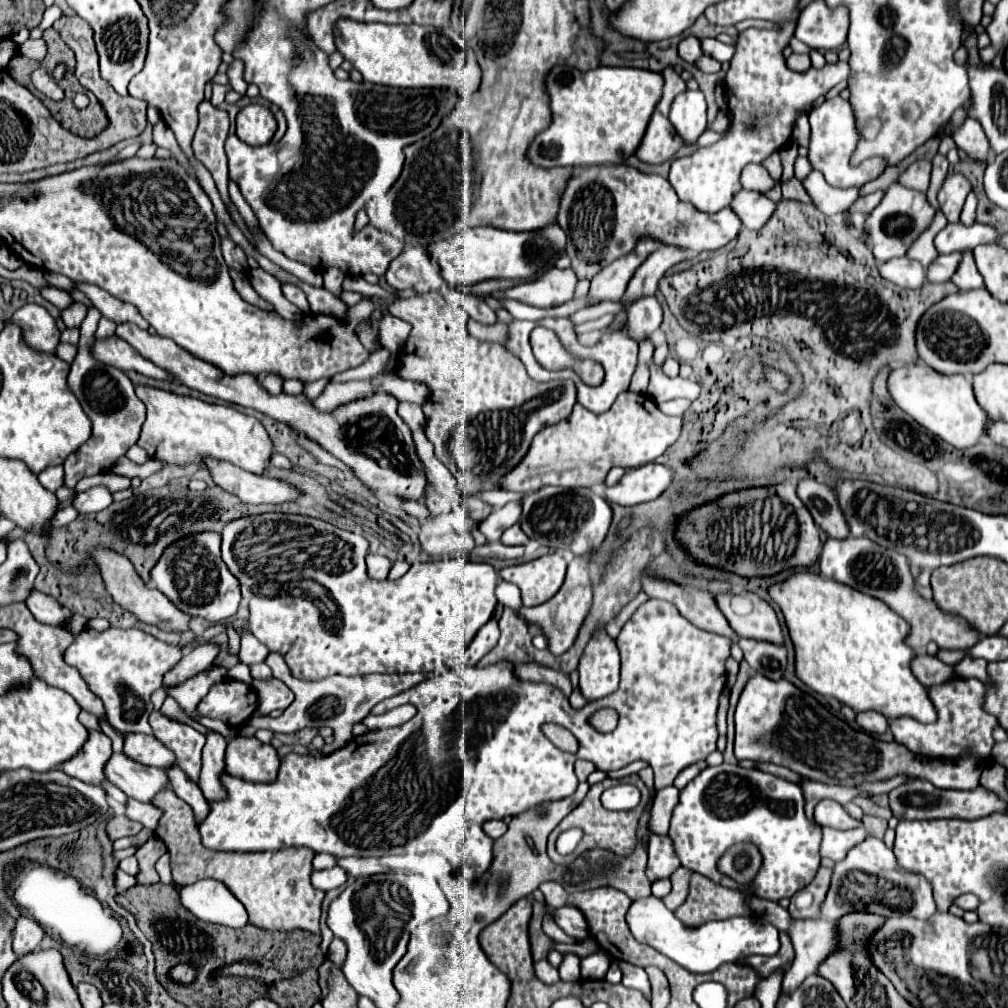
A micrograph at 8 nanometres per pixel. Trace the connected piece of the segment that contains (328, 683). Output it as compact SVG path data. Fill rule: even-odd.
M269 653L267 661L265 661L273 675L277 679L281 679L293 693L295 693L295 699L293 703L281 713L281 717L255 717L251 721L247 721L243 725L243 729L239 731L241 737L255 737L255 733L259 729L269 729L273 733L295 733L303 727L309 727L309 725L327 725L331 727L334 732L335 741L332 744L325 744L319 751L324 755L329 755L341 749L345 746L345 743L353 737L351 735L351 729L355 723L359 723L361 719L365 719L371 711L373 705L377 705L379 701L391 697L391 695L397 695L399 691L405 691L409 687L413 687L415 683L421 683L425 681L429 675L423 673L423 675L365 675L365 677L343 677L343 675L333 675L333 677L327 677L327 679L321 679L321 681L301 681L301 679L295 679L285 661L281 659L281 655L277 653Z

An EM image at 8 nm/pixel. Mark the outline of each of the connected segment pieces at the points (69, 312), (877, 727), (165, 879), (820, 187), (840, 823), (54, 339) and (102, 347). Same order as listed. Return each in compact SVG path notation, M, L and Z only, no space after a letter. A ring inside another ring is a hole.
M73 303L69 309L63 311L63 322L67 327L79 327L85 315L87 307L82 303Z
M875 711L859 713L859 715L857 715L857 723L859 723L859 727L861 727L863 731L875 733L875 735L881 735L881 733L885 733L885 731L889 729L889 721L887 721L883 715L875 713Z
M162 856L156 862L155 868L159 874L161 883L167 883L170 885L175 885L175 881L173 881L169 866L170 866L170 856L169 856L169 865L163 865L163 856Z
M813 171L813 175L809 175L803 181L803 187L811 195L815 207L821 213L825 213L827 217L835 217L835 215L843 213L851 203L855 203L855 199L859 199L859 187L835 189L831 185L827 185L821 171Z
M823 799L815 807L815 821L821 827L833 827L833 829L853 829L859 827L861 821L855 821L849 817L849 813L839 805L837 801Z
M25 303L13 313L13 323L23 331L23 341L39 353L55 353L59 345L59 329L55 319L41 305Z
M111 335L111 337L105 337L105 339L95 337L93 343L91 343L91 357L101 361L101 363L113 365L121 371L135 369L135 371L149 375L149 377L155 377L155 379L171 379L167 371L163 371L161 367L143 359L129 343L125 343L117 335Z

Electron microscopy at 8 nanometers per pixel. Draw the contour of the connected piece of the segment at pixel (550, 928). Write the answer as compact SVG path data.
M549 911L543 917L543 931L557 943L575 943L575 939L571 939L567 933L563 933L563 929L553 921L553 915Z

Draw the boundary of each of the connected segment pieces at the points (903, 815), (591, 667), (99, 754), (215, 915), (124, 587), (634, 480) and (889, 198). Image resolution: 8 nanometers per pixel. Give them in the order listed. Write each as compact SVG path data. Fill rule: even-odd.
M913 779L895 787L889 793L889 807L897 819L943 819L943 817L979 819L995 811L1005 811L1005 803L995 793L983 787L977 787L975 791L945 791L937 789L933 783L925 779Z
M597 631L583 651L579 689L587 701L603 699L619 689L619 651L605 631Z
M91 731L83 749L69 761L61 765L63 773L77 777L89 785L103 785L107 777L103 775L103 767L111 757L111 739L99 731Z
M203 879L193 885L179 887L179 901L183 907L187 907L187 911L197 915L197 919L207 923L217 923L233 929L248 923L243 903L231 895L229 887L223 887L223 883L215 879Z
M97 549L95 551L95 561L97 561L99 569L101 569L101 577L103 577L105 585L107 585L107 591L111 593L115 603L119 603L123 609L135 613L137 619L141 619L145 623L151 623L151 625L155 625L155 627L159 627L163 631L173 631L173 633L189 631L191 617L185 615L183 611L179 611L161 591L155 591L153 587L145 585L137 577L137 573L135 573L133 565L127 561L127 557L119 555L119 553L111 551L111 549Z
M647 463L629 469L615 487L607 487L605 497L619 505L637 505L657 499L673 483L673 469L659 463Z
M893 183L883 201L871 211L865 227L867 227L867 233L869 233L869 243L871 243L871 249L873 249L873 255L879 263L885 263L893 257L903 257L907 255L907 247L911 247L911 243L923 233L927 231L927 225L931 225L935 217L935 209L927 203L927 197L925 193L921 191L915 191L915 189L909 189L909 187L903 187L901 183Z

